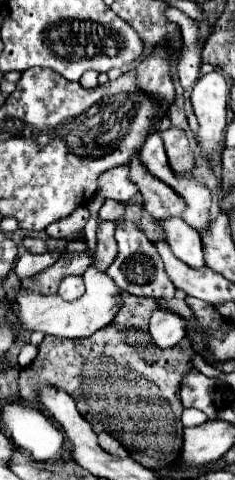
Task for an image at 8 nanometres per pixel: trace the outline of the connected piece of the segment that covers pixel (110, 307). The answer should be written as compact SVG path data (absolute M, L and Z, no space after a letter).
M93 265L83 273L85 279L85 293L67 303L59 299L59 295L33 295L33 291L19 291L19 321L25 331L43 331L45 335L65 337L65 339L81 339L87 337L111 323L115 319L119 307L121 307L121 289L115 285L115 281L107 273L99 273Z

